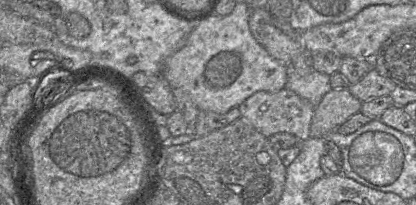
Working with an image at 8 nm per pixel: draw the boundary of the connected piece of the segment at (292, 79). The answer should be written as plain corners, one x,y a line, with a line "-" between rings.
288,65
288,77
285,88
308,100
315,108
325,94
332,89
330,75
312,71
306,76
300,76
290,69
290,65

